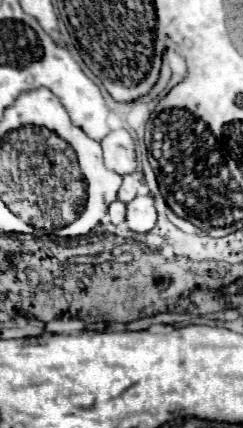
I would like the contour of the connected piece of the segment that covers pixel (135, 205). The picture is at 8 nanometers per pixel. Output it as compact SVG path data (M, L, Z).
M136 195L126 205L126 227L136 233L148 233L156 223L156 207L154 199L146 195Z

